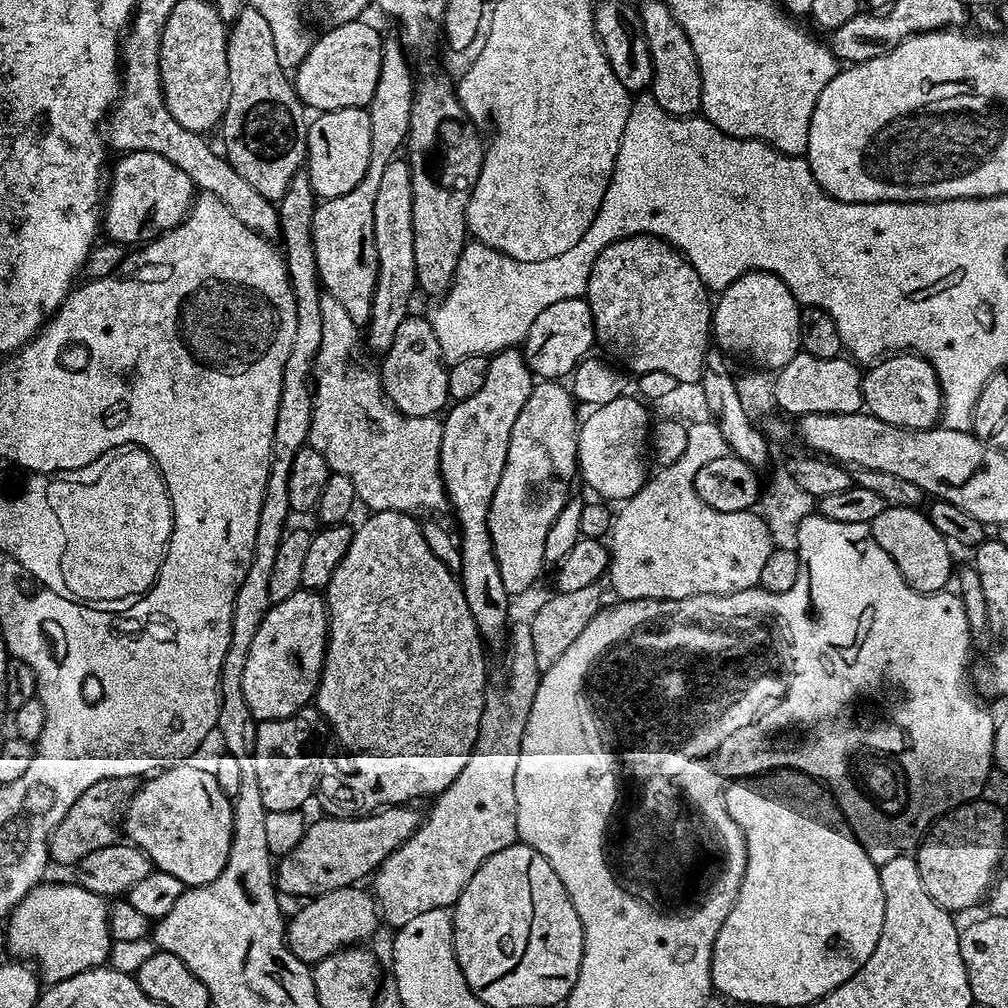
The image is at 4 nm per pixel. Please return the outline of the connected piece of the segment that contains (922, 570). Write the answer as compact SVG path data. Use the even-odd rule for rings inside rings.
M886 506L870 525L870 535L898 566L902 578L915 592L943 592L954 576L952 552L949 540L929 522L920 508L893 508Z

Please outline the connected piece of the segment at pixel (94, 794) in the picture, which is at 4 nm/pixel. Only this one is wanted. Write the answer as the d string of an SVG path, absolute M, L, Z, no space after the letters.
M122 776L119 780L94 782L94 786L90 786L90 790L83 792L66 810L62 820L54 826L54 830L48 836L48 854L51 863L73 866L92 850L113 844L118 836L118 828L112 823L115 820L117 823L118 813L125 807L133 791L134 780L131 776Z

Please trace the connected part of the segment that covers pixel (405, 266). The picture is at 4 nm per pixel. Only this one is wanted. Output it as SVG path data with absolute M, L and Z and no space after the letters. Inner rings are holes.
M397 158L386 166L382 174L382 183L378 186L378 194L374 198L374 242L378 250L378 278L372 299L372 313L366 325L366 344L379 350L387 350L394 342L394 334L398 326L410 315L408 303L412 295L417 295L416 267L414 266L414 202L412 201L412 170L407 159Z

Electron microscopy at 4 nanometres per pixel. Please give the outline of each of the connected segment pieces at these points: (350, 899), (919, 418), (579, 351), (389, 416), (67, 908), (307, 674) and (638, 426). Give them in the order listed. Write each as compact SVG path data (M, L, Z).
M353 886L351 888L339 888L338 890L330 890L321 896L313 896L297 910L286 924L286 939L288 949L294 954L294 958L298 958L302 963L314 966L320 960L325 960L330 954L340 951L342 948L350 948L353 946L363 945L364 940L368 940L376 932L376 927L381 927L382 921L380 913L376 907L375 899L371 891L365 890L363 887Z
M897 354L863 373L864 408L899 428L931 428L941 419L942 397L934 366L915 354Z
M587 299L563 300L554 302L554 306L546 306L542 314L530 326L528 337L523 342L524 360L533 377L544 382L556 382L560 376L571 377L577 365L589 355L588 352L596 344L596 327L592 321L592 311Z
M327 294L321 295L320 313L322 314L322 346L318 346L318 354L316 361L312 367L314 377L314 391L312 394L312 421L310 422L310 434L308 435L307 447L318 450L318 454L322 454L322 458L326 458L329 469L338 475L345 475L346 478L353 483L356 491L356 500L360 504L364 503L368 510L372 512L406 512L409 514L419 513L419 508L424 508L428 504L428 463L434 460L434 428L432 432L431 416L404 416L397 408L392 407L388 402L388 397L384 395L384 388L380 384L380 377L375 371L372 372L368 368L363 368L360 364L352 364L352 355L356 352L356 347L362 344L361 329L350 318L350 314L346 314L346 310L342 306L342 302L338 302L338 298Z
M43 881L33 887L9 912L6 944L11 957L40 961L41 979L49 985L74 974L101 967L108 959L113 939L110 933L107 899L74 882L54 884Z
M301 590L290 594L282 602L272 604L258 626L258 634L254 634L254 642L250 642L250 654L246 654L246 668L242 670L242 694L246 698L246 706L250 706L253 720L286 720L297 715L299 708L309 707L310 701L316 695L316 687L320 684L320 671L324 668L324 647L328 645L328 606L325 597L316 590Z
M625 394L605 405L593 407L588 412L588 424L581 423L578 428L576 455L579 475L582 480L584 476L585 482L600 495L597 497L608 502L628 501L646 481L644 471L648 468L650 456L650 419L643 408L645 405L635 395L631 395Z

